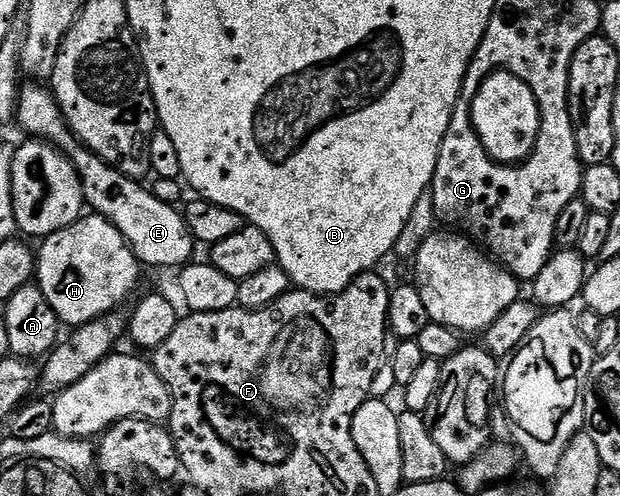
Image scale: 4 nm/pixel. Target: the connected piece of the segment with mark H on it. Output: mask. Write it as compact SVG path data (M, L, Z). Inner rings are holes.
M82 215L71 227L63 227L63 231L55 231L40 242L41 253L35 257L35 281L43 291L47 303L55 311L58 322L62 326L80 327L97 317L112 313L129 297L129 292L137 285L143 266L133 254L124 235L115 228L106 217Z

